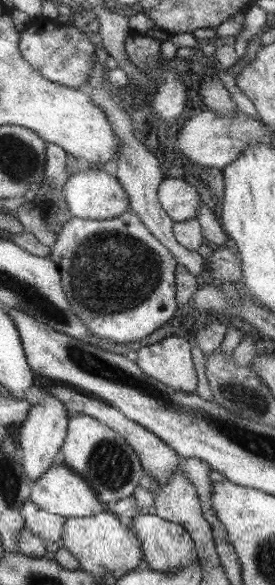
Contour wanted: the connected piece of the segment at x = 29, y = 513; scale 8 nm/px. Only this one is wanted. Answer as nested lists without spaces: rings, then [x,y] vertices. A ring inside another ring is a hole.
[[[29,500],[22,504],[18,513],[24,519],[24,529],[38,537],[43,543],[55,543],[61,546],[64,518],[37,509],[36,505]]]

